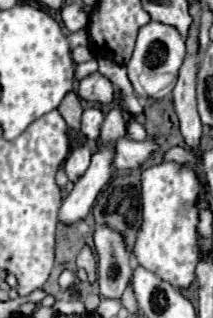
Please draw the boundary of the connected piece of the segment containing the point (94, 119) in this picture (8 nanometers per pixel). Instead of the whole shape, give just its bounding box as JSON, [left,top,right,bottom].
[80,109,104,139]

